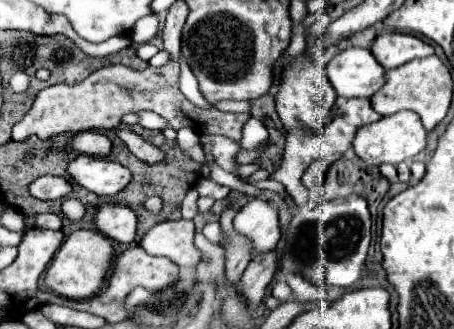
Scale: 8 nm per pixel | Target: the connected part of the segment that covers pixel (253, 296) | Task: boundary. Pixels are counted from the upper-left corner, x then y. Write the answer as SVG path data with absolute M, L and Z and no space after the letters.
M265 252L263 256L255 256L249 266L245 268L241 280L239 280L239 292L243 292L245 300L251 308L257 308L257 304L263 300L263 294L267 286L271 284L273 276L277 274L277 252Z

